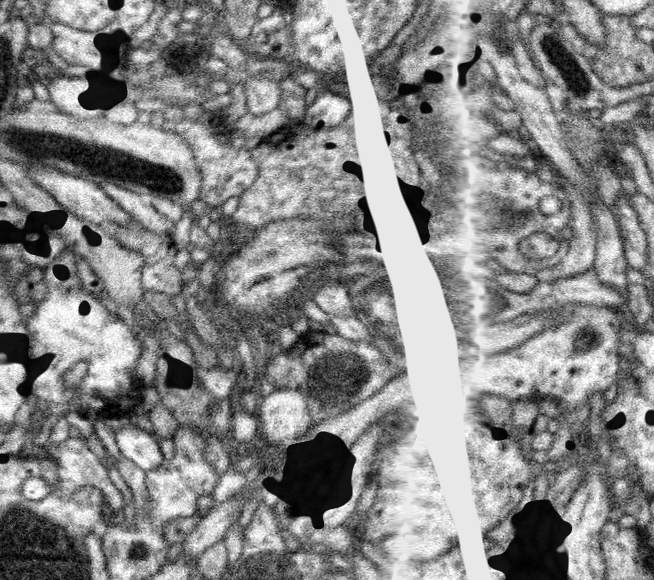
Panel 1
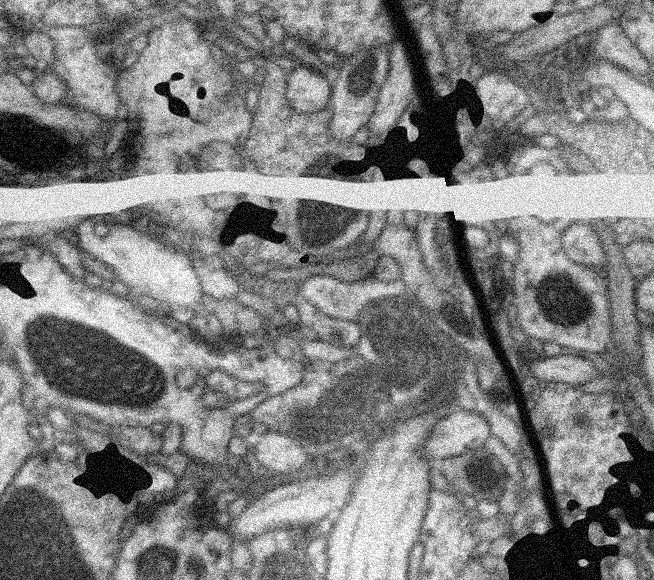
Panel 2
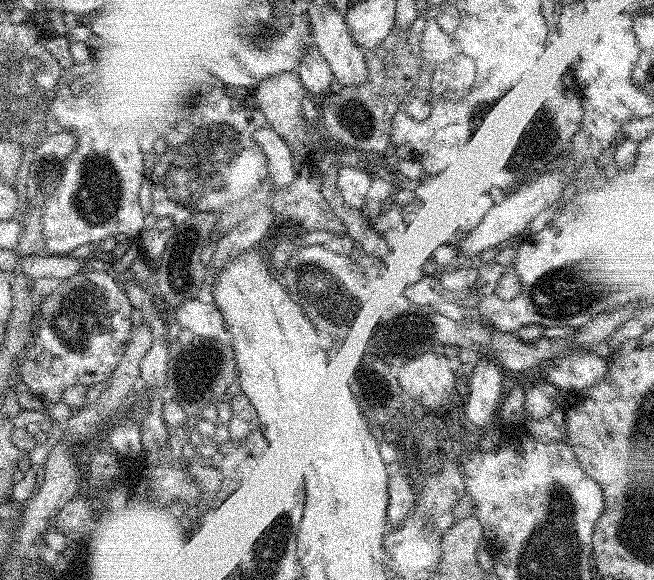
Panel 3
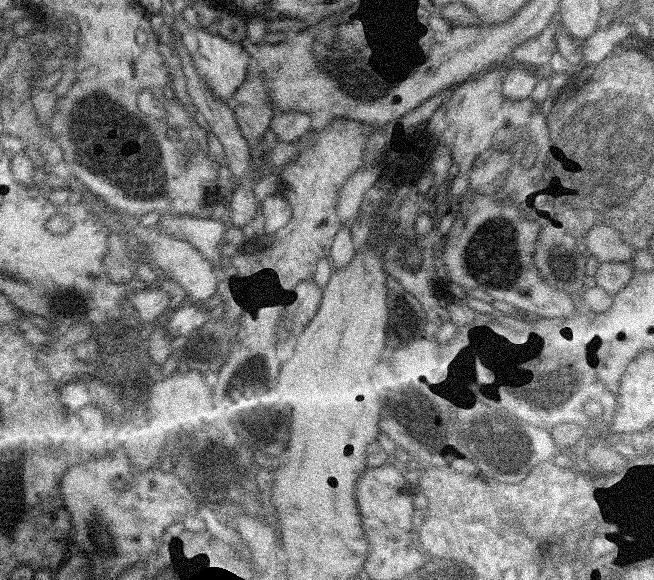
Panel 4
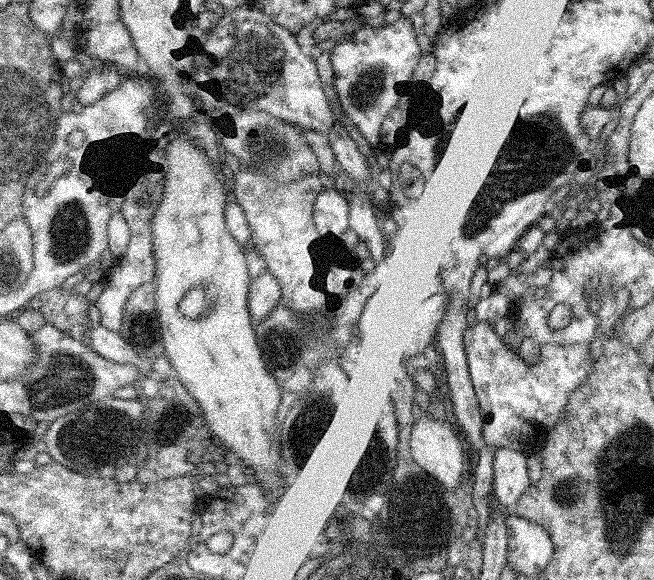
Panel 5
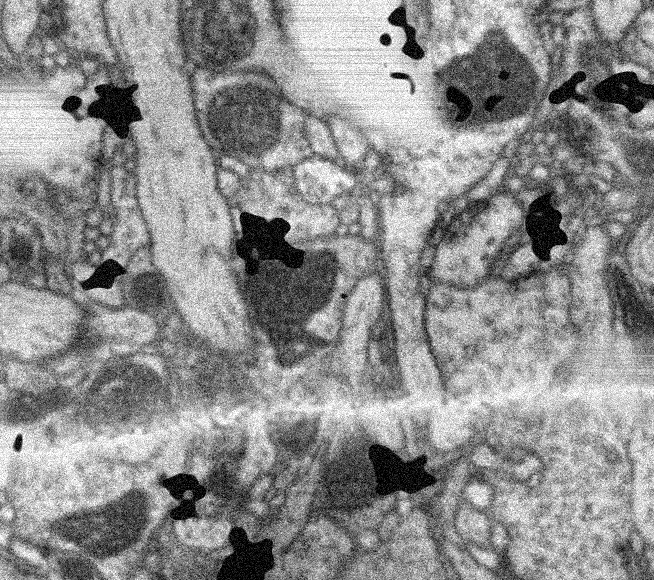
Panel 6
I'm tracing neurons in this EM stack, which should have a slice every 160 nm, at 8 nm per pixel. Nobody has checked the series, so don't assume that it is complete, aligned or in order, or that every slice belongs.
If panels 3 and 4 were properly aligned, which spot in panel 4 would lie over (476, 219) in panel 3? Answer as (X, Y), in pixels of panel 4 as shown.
(179, 228)

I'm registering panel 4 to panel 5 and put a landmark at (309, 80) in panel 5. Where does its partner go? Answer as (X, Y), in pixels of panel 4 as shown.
(273, 73)

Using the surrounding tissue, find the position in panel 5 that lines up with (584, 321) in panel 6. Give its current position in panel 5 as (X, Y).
(613, 385)

